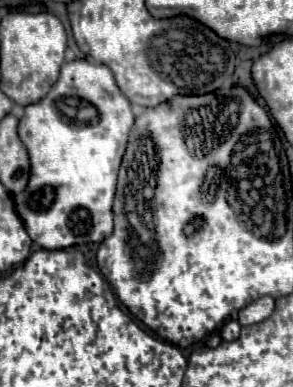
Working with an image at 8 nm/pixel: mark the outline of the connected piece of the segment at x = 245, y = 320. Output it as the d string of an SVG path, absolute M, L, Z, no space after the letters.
M260 297L258 301L254 301L252 305L244 307L238 313L238 321L240 325L252 325L252 323L260 323L264 319L268 319L276 309L276 299L274 297Z

